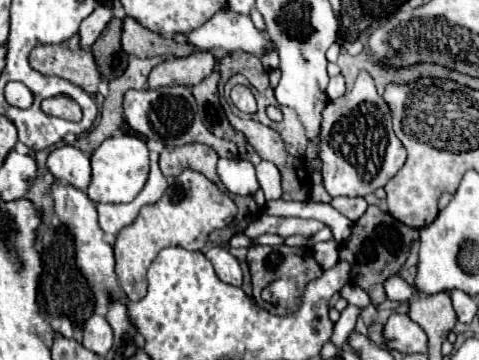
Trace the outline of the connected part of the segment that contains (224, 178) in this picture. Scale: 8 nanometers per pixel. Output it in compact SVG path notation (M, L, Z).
M219 158L217 164L219 178L231 194L249 194L253 196L261 186L255 176L255 166L239 158Z

